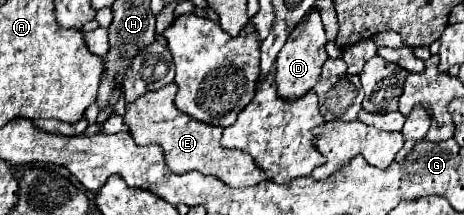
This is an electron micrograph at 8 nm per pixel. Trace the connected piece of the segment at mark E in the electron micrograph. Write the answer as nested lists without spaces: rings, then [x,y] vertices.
[[[171,82],[165,88],[157,92],[147,92],[145,96],[127,104],[127,112],[123,118],[137,144],[161,146],[165,154],[165,162],[173,172],[185,174],[197,170],[201,174],[217,176],[231,188],[255,186],[257,182],[263,182],[267,178],[267,174],[253,162],[253,158],[249,158],[249,154],[245,154],[243,150],[229,150],[221,146],[223,128],[201,124],[199,120],[179,112],[173,104],[175,94],[177,94],[177,86]]]

